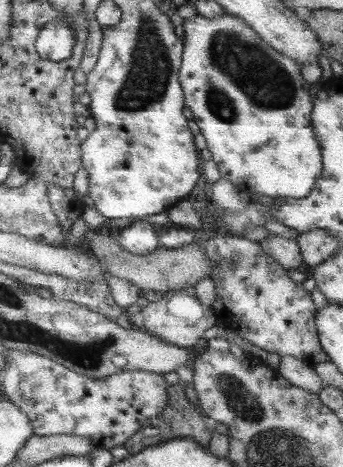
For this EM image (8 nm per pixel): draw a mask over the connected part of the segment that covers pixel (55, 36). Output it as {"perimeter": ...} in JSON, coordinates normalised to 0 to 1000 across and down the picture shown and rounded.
{"perimeter":[[[201,45],[146,49],[117,69],[105,101],[137,128],[178,133],[195,128],[222,99],[222,69]]]}

